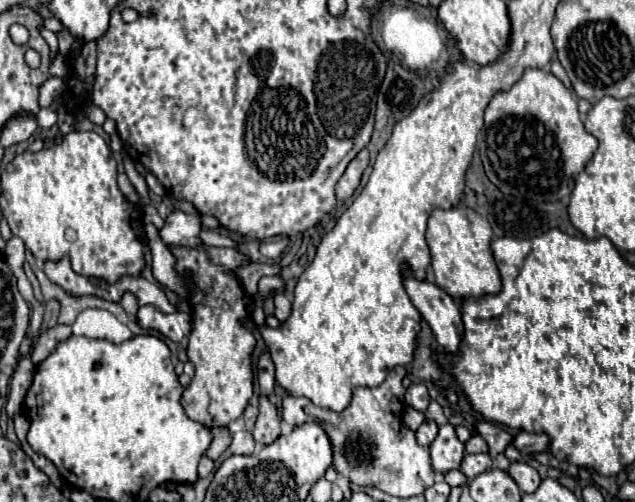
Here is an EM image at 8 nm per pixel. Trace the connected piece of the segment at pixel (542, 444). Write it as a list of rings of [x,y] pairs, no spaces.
[[[519,432],[519,434],[513,438],[513,446],[515,446],[519,452],[525,452],[525,454],[537,454],[537,452],[549,452],[551,440],[549,440],[547,434]]]

